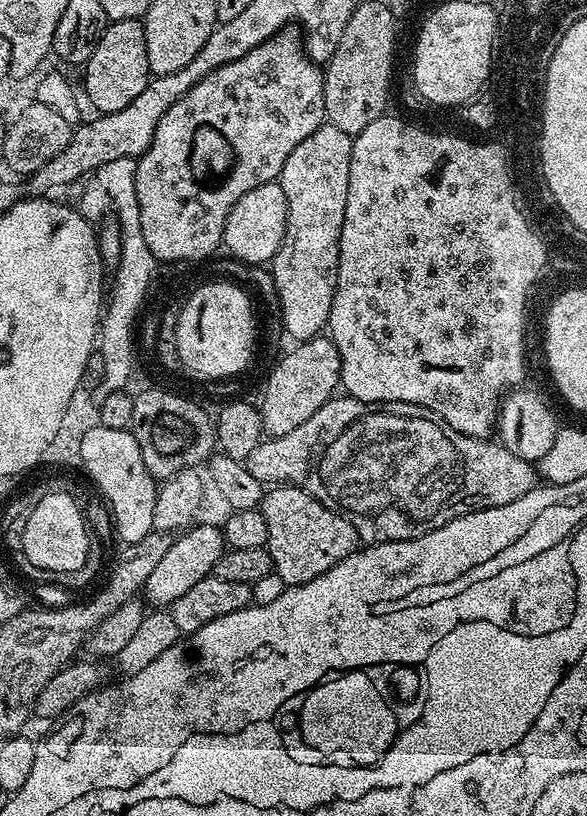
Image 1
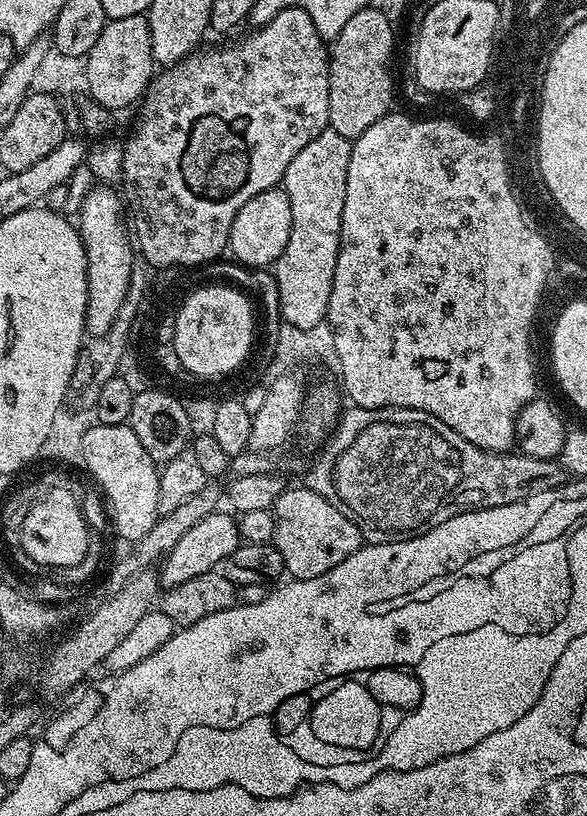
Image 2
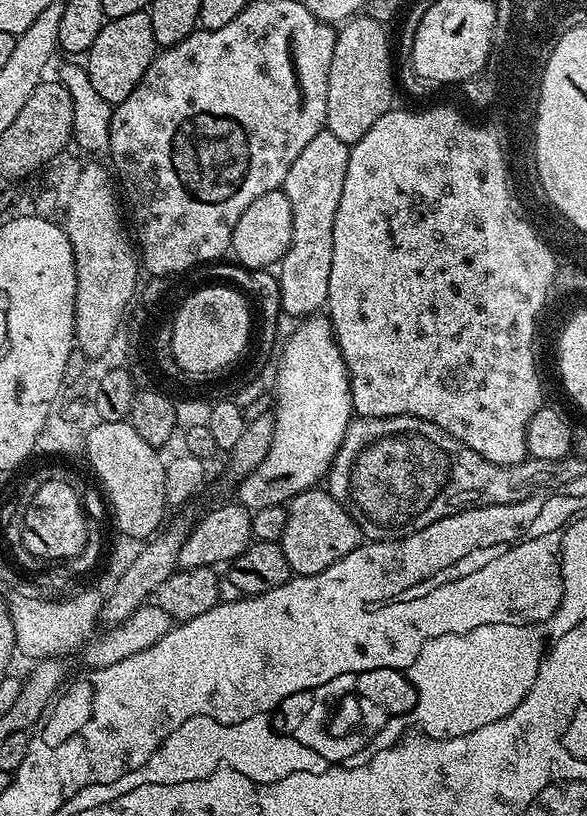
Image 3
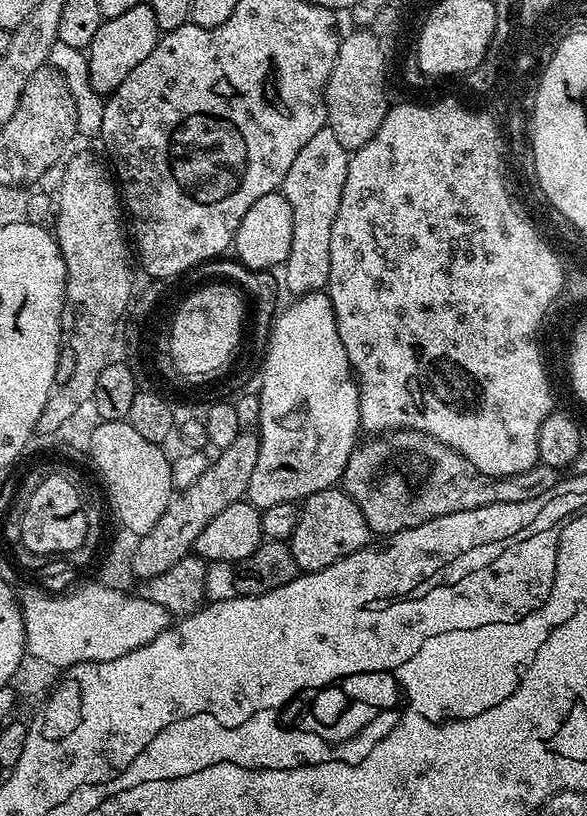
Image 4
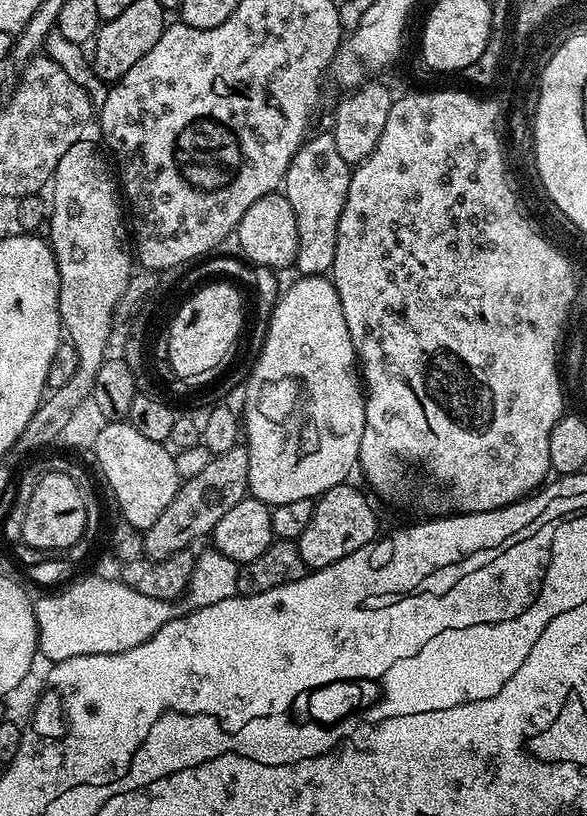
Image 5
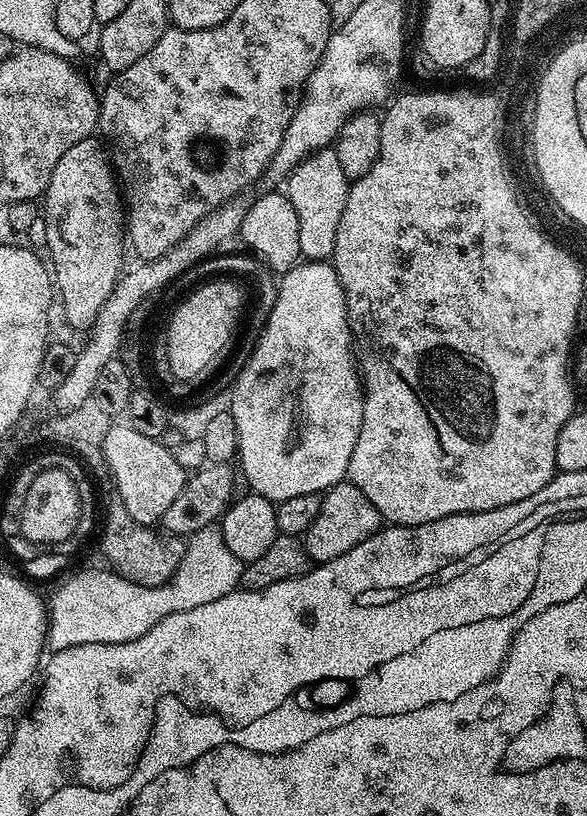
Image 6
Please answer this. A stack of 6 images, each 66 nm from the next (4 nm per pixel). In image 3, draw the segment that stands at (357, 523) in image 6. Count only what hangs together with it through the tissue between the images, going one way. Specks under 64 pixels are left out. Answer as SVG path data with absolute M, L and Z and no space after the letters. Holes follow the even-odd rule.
M323 487L308 488L294 499L287 501L286 530L279 540L286 562L290 562L297 576L316 576L326 566L334 566L346 554L359 548L362 533L354 518Z

